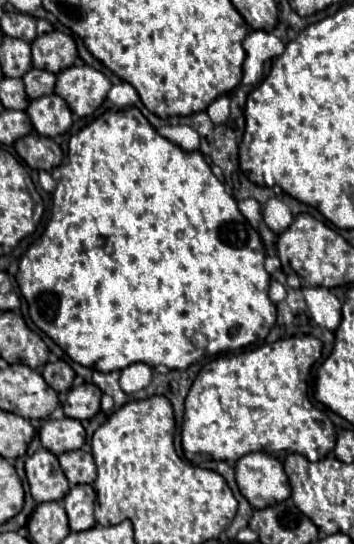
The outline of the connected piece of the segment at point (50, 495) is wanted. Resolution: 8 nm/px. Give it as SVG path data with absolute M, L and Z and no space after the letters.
M38 449L26 459L26 477L36 503L62 501L70 489L58 457L48 449Z

